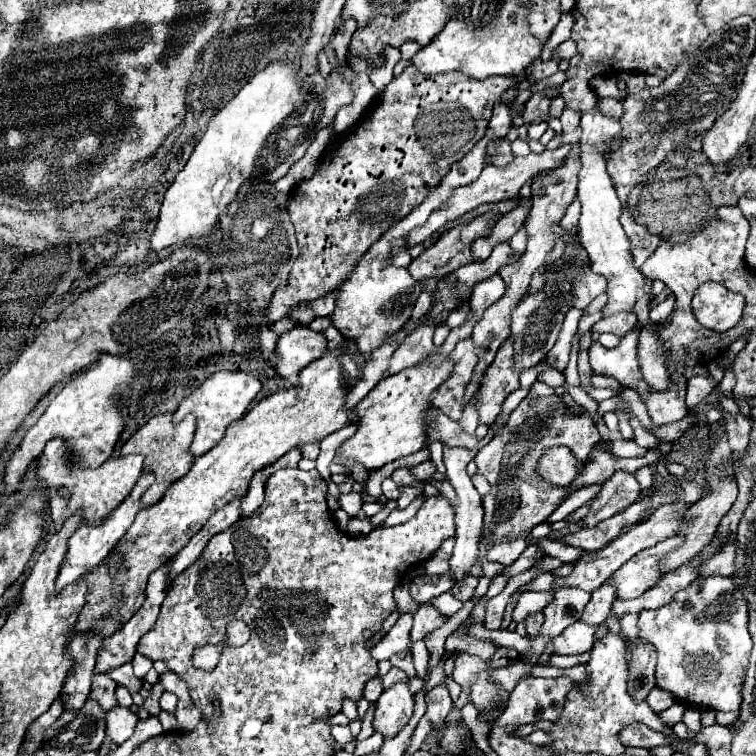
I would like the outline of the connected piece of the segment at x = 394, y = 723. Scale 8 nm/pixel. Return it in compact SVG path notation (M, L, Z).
M399 682L385 690L377 700L375 710L375 730L383 734L383 738L395 738L403 726L407 726L413 714L413 694L409 692L407 682Z

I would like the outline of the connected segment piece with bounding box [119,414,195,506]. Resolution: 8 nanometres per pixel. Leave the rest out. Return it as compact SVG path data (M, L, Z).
M161 414L151 418L145 426L141 426L123 446L121 446L121 456L129 456L129 454L143 454L145 456L145 466L143 466L143 474L153 474L155 480L153 484L147 488L147 492L143 494L141 502L143 506L153 506L153 502L159 502L159 498L163 498L165 490L177 482L179 478L183 478L187 474L187 470L193 464L193 456L189 454L189 444L193 440L193 432L195 432L195 416L187 416L183 422L173 424L171 422L171 414Z

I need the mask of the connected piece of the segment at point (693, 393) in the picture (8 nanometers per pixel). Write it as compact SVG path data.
M693 376L687 384L687 408L703 404L703 400L713 392L713 382L705 376Z

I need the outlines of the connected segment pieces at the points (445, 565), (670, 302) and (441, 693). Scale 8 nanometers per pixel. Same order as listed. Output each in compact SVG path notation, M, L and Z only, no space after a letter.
M435 552L429 560L427 560L427 564L425 564L425 568L427 568L427 574L443 574L443 572L447 572L449 570L449 554L445 554L445 552Z
M669 290L667 298L665 298L661 304L657 304L657 306L651 310L651 314L649 314L649 316L651 316L651 322L657 322L657 324L665 322L665 320L669 318L669 314L671 314L673 306L675 306L675 296L673 296L673 292Z
M439 684L433 690L429 690L427 696L425 696L425 702L427 702L427 716L431 720L433 730L441 730L445 726L447 714L453 708L453 700L449 696L447 686L445 684Z

